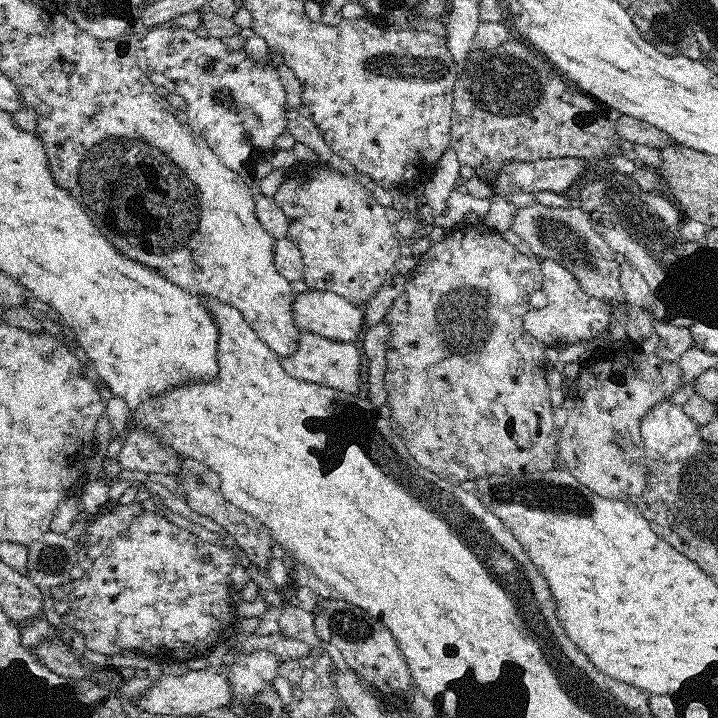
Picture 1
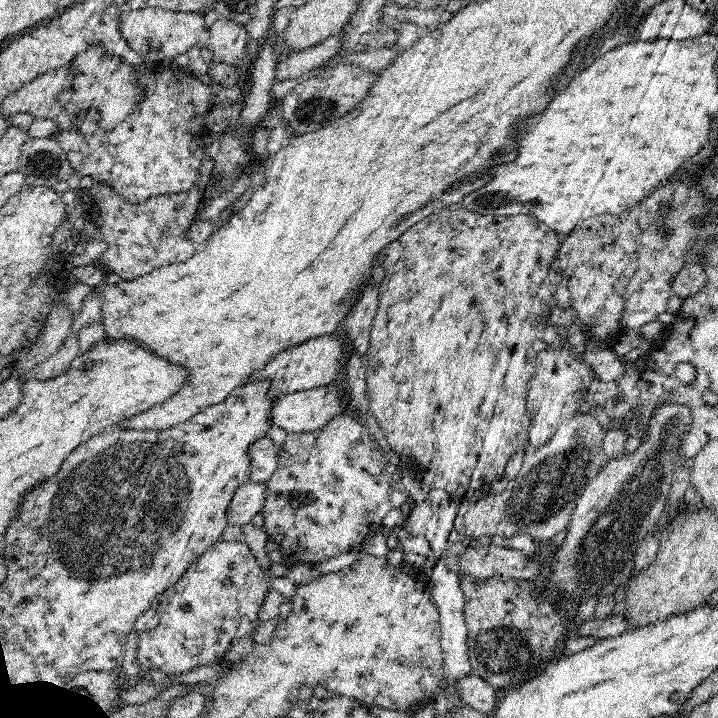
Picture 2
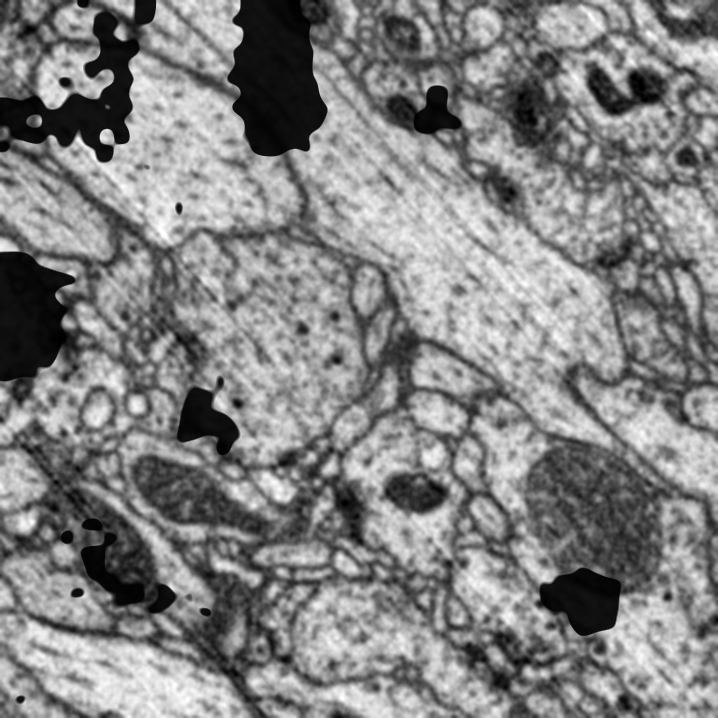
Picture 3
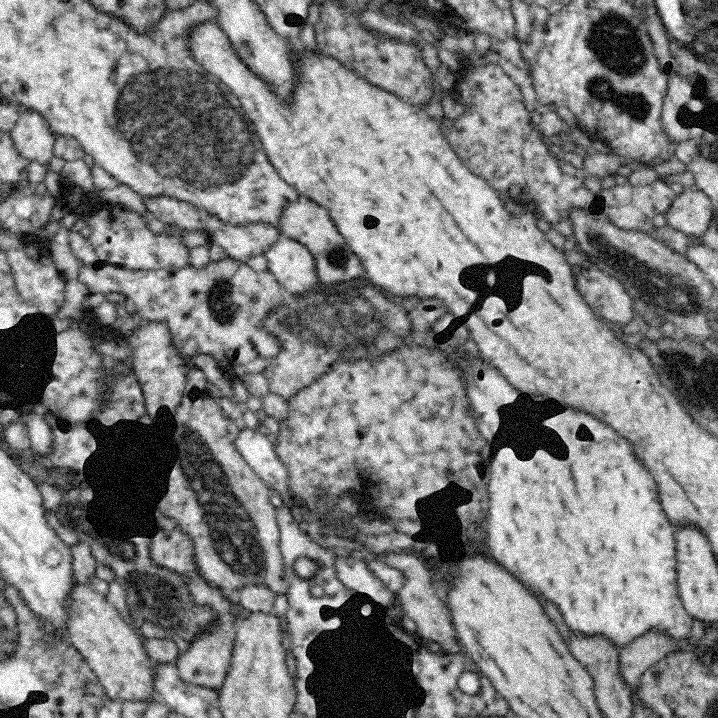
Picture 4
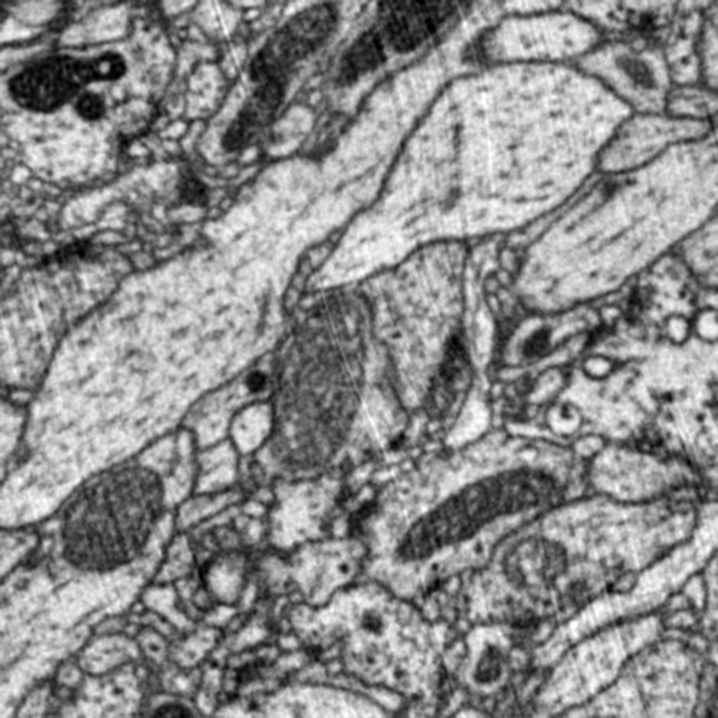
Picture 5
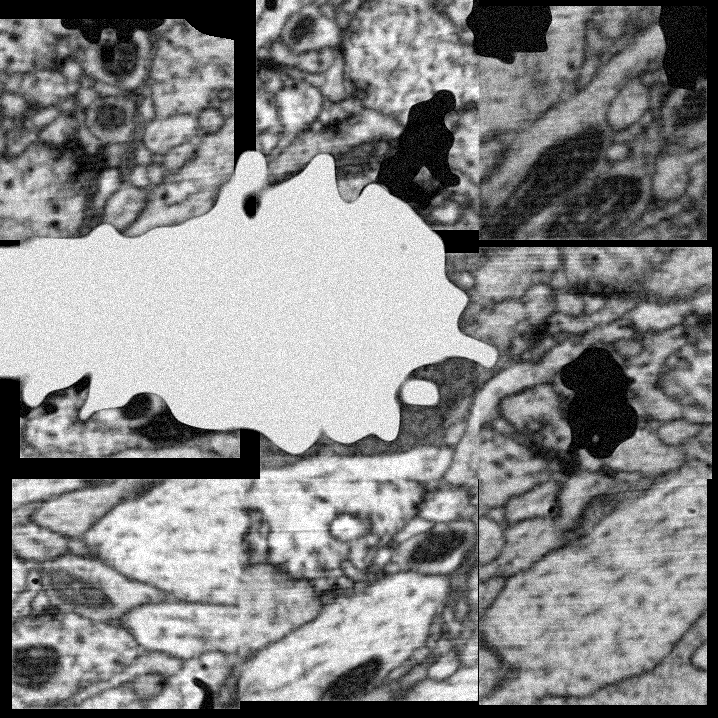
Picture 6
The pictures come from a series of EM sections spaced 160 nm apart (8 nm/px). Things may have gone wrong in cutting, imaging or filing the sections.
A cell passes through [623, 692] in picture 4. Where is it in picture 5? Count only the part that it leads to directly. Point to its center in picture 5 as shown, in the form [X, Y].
[641, 140]

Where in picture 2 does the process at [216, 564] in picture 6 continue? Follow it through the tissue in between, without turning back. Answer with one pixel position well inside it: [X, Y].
[637, 114]

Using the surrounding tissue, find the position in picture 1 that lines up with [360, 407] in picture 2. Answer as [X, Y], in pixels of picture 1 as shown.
[363, 312]

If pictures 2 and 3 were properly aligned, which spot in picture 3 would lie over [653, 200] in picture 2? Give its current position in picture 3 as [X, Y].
[62, 195]

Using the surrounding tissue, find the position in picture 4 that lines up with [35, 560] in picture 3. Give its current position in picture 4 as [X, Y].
[175, 692]

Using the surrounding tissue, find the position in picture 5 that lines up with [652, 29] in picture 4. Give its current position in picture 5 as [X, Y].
[41, 50]

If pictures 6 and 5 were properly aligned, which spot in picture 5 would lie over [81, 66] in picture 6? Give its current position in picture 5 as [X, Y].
[216, 701]

